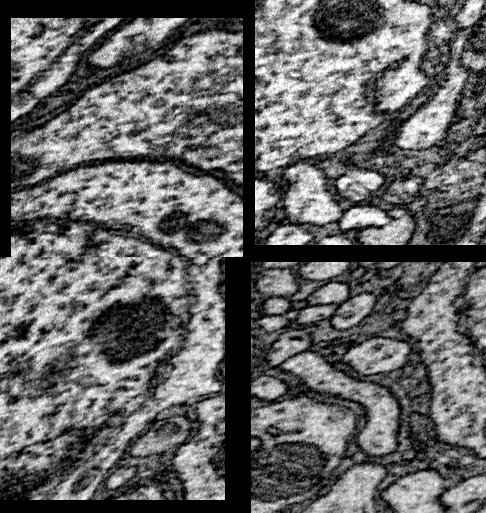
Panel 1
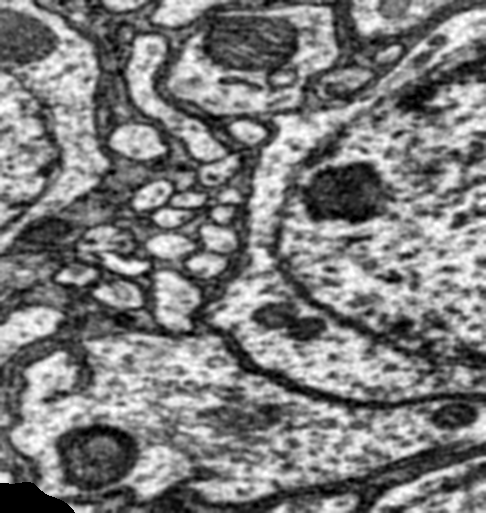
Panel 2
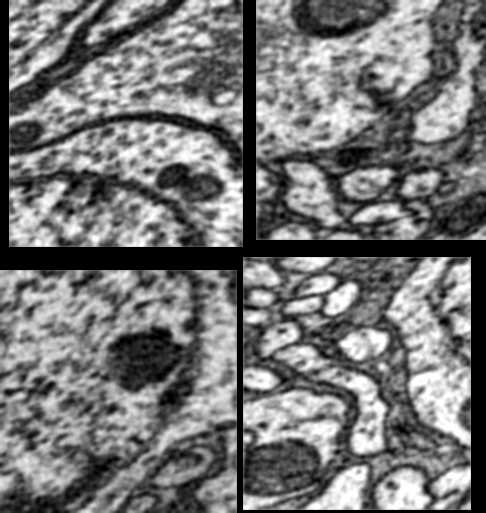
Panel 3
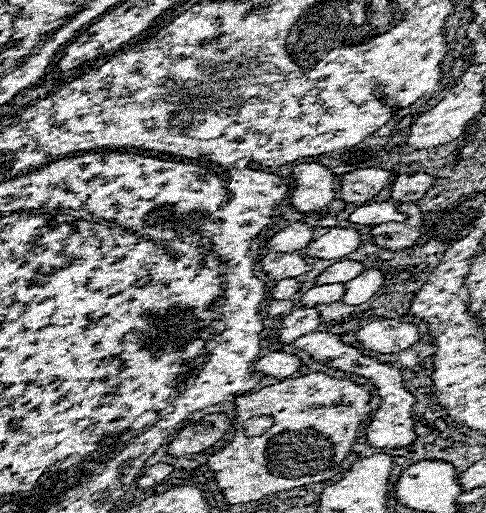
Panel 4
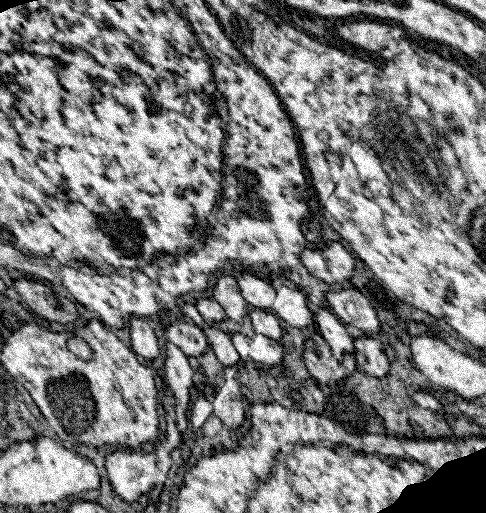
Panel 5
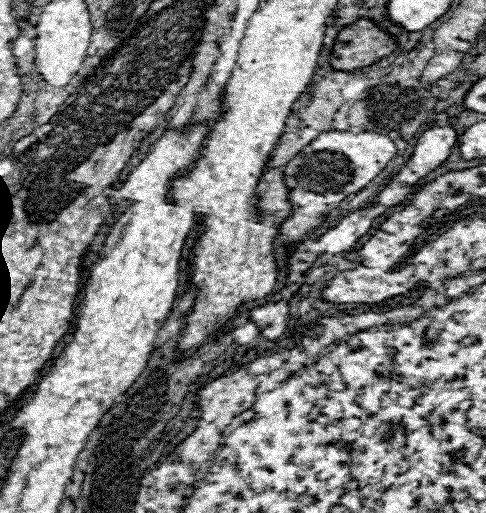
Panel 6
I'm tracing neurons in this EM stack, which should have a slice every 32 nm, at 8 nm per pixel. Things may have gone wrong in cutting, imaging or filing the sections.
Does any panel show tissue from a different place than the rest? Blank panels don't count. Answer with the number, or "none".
6

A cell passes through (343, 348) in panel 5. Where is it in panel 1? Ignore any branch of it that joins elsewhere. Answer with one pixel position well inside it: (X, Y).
(357, 218)

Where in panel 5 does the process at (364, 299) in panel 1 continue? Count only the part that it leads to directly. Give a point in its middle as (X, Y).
(267, 352)

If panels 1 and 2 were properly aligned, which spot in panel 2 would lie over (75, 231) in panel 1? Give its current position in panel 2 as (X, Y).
(416, 340)

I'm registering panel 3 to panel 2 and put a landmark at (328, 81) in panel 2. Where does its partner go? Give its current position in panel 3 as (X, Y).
(197, 466)

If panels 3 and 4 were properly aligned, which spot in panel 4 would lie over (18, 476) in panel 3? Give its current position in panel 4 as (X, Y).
(12, 474)

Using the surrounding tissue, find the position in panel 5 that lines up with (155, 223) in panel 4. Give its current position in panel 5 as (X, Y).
(237, 177)

